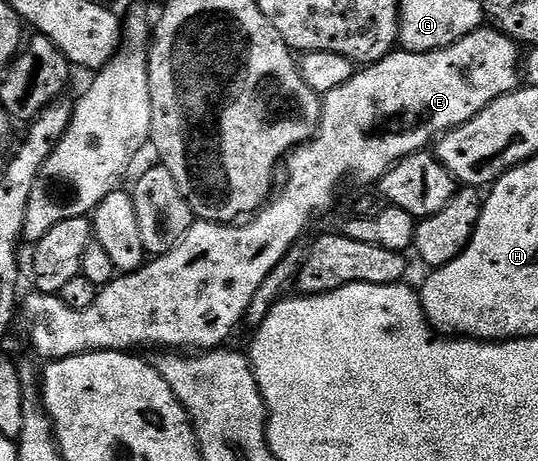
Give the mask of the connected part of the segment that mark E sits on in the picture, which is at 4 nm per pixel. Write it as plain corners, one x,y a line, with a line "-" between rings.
481,29
479,31
475,31
474,33
470,33
466,37
462,37
458,42
456,42
454,45
450,45
449,47
443,47
442,49
438,49
437,51
427,51
426,53
414,53
413,51
405,51
403,49
396,49
393,50
385,59
380,59
376,63
370,63
364,66
361,66
359,70
357,70
355,73
352,74
350,77
350,81
346,81
346,85
338,85
338,89
330,89
327,91
326,94
322,97
322,102
320,105
320,128
316,130
316,135
313,139
311,139
310,142
304,143
301,145
301,147
296,148
295,151
291,152
287,156
286,159
286,167
288,163
288,176
284,179
284,188
277,190
275,194
273,194
272,198
268,200
267,203
264,204
263,207
260,208
259,211
256,212
255,215
251,216
250,221
240,221
237,222
235,225
230,223
205,223
203,221
196,221
193,222
192,228
188,230
186,233
186,237
182,237
182,241
178,241
178,245
174,249
170,249
170,253
166,253
165,255
158,255
155,256
151,261
145,262
144,266
139,267
136,271
130,271
124,274
121,274
119,277
112,280
111,283
108,283
105,285
105,287
99,288
96,292
96,300
94,301
94,305
90,305
86,309
82,309
79,311
78,309
70,309
70,305
66,305
63,301
61,301
59,295
41,295
39,293
32,293
32,296
29,297
28,300
23,303
22,306
19,308
18,311
18,323
20,319
20,323
22,326
24,326
24,335
26,338
28,338
28,343
30,346
33,347
34,350
37,351
38,354
41,355
42,358
44,358
44,361
55,361
57,359
65,359
66,357
70,357
71,355
84,355
88,351
126,351
131,352
133,349
140,349
136,347
160,347
156,349
195,349
197,352
201,351
210,351
213,349
220,349
225,346
224,343
227,341
228,338
232,335
232,330
235,329
236,326
239,325
239,323
242,323
242,320
247,316
248,313
248,306
250,305
250,301
254,301
254,293
258,293
258,285
262,285
262,281
266,281
266,277
269,275
269,273
272,272
274,269
274,265
278,265
278,261
282,261
282,257
286,257
289,253
289,251
293,250
297,246
296,243
299,241
300,238
303,237
304,234
308,231
308,226
311,225
312,222
315,221
316,218
319,217
319,215
324,215
327,213
328,210
331,209
332,206
336,203
336,190
340,187
340,182
343,181
343,179
352,178
354,182
356,183
372,183
372,185
379,184
380,180
383,179
386,172
388,172
392,166
395,165
398,161
402,161
406,157
410,157
414,153
418,153
419,151
425,150
433,141
439,140
440,136
447,133
447,131
452,131
456,127
462,126
466,121
470,121
475,115
478,113
482,113
482,109
486,109
486,105
490,105
494,102
495,99
498,97
502,97
506,93
510,93
511,91
515,91
517,87
521,86
522,83
522,51
521,48
518,46
516,40
509,37
509,35
504,35
501,33
501,31
497,31
495,29

